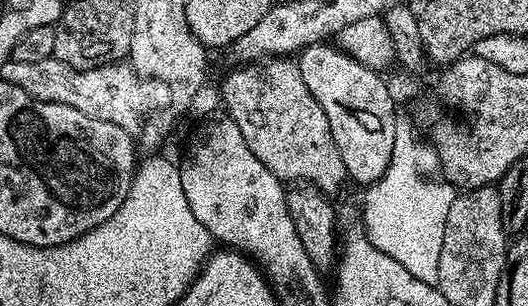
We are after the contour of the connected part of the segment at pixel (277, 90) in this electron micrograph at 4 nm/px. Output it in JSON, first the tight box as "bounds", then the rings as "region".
{"bounds":[223,58,349,194],"region":[[[268,58],[262,62],[247,62],[243,68],[235,68],[223,80],[223,104],[226,115],[237,122],[241,135],[245,137],[245,146],[261,158],[261,162],[270,172],[284,182],[304,180],[317,186],[324,194],[332,194],[349,177],[345,170],[345,162],[341,162],[341,154],[337,151],[337,142],[333,142],[333,130],[329,130],[329,118],[325,118],[325,110],[317,106],[317,98],[309,94],[309,86],[305,86],[305,78],[301,78],[298,63],[291,58]]]}

